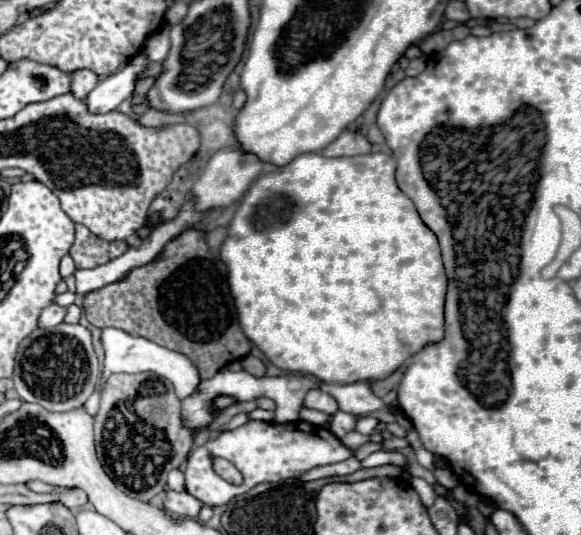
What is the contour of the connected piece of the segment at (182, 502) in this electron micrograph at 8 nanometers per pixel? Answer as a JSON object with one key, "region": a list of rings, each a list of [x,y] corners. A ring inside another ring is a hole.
{"region":[[[168,491],[166,493],[166,511],[174,513],[174,515],[184,515],[184,517],[196,517],[196,513],[200,511],[204,503],[196,501],[196,497],[192,497],[190,493],[182,491]]]}

